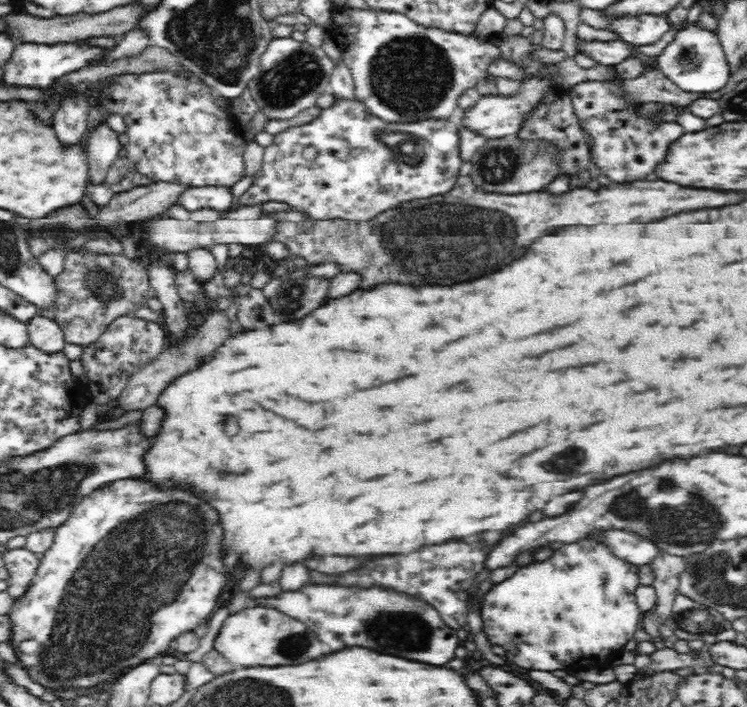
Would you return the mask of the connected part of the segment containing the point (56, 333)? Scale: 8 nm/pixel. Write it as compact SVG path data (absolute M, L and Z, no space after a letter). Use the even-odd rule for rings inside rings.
M36 314L26 323L30 343L48 353L62 351L66 341L56 320Z

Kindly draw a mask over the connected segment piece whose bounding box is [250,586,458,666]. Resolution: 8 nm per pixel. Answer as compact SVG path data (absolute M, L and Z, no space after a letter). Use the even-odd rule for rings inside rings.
M306 586L298 592L283 591L278 596L256 598L250 603L256 602L278 607L307 626L314 626L319 639L330 644L332 650L366 646L382 654L442 666L454 658L458 646L456 630L444 624L438 610L404 592L386 590L384 586Z

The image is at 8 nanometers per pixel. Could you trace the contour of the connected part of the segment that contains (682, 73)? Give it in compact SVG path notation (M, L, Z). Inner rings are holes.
M700 22L686 23L686 28L676 32L674 40L670 42L662 50L662 53L656 57L656 68L660 69L660 72L667 76L680 90L684 92L699 92L699 93L711 93L724 88L730 77L729 66L726 62L725 54L723 53L722 47L719 44L719 38L717 34L704 28Z

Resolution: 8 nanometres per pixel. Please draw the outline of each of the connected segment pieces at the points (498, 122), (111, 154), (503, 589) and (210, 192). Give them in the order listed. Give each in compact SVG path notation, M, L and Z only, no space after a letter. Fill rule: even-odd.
M534 76L532 78L526 78L521 82L520 92L509 96L498 94L481 96L472 108L466 108L464 110L464 116L462 116L460 124L464 129L476 133L486 140L505 138L510 135L516 136L525 114L530 109L533 109L533 106L537 105L537 102L557 85L556 82L550 81L547 77Z
M101 121L84 134L83 139L85 138L88 142L87 152L90 162L88 178L94 183L102 183L122 149L118 140L118 132L109 128L106 121Z
M578 540L574 544L568 544L568 554L564 554L560 548L556 550L556 554L548 560L542 560L542 562L534 562L534 564L528 564L528 566L520 566L510 578L506 578L504 582L496 584L494 588L492 586L487 586L483 591L482 601L480 602L481 619L484 620L484 630L490 638L492 644L498 644L498 646L504 646L506 650L506 656L508 660L512 660L514 664L522 666L522 668L534 668L534 670L545 670L552 671L558 669L564 669L566 666L568 668L571 664L574 664L576 654L594 654L596 650L616 650L619 649L621 652L626 643L628 643L632 638L637 629L639 629L640 617L642 613L640 607L638 606L637 600L634 596L634 589L639 585L639 571L640 567L638 565L629 563L622 558L618 558L617 554L610 549L608 545L604 546L602 542L594 542L594 540Z
M188 186L182 193L179 206L189 211L210 208L222 212L237 206L237 200L227 186Z

